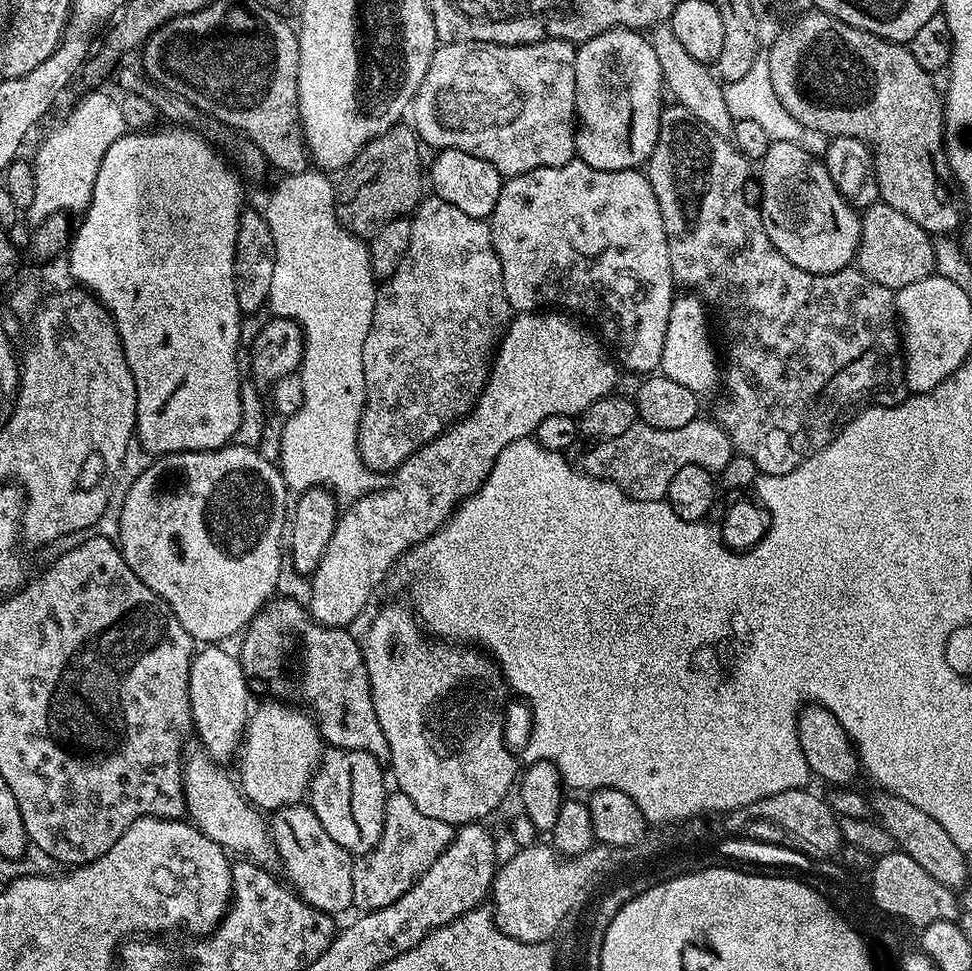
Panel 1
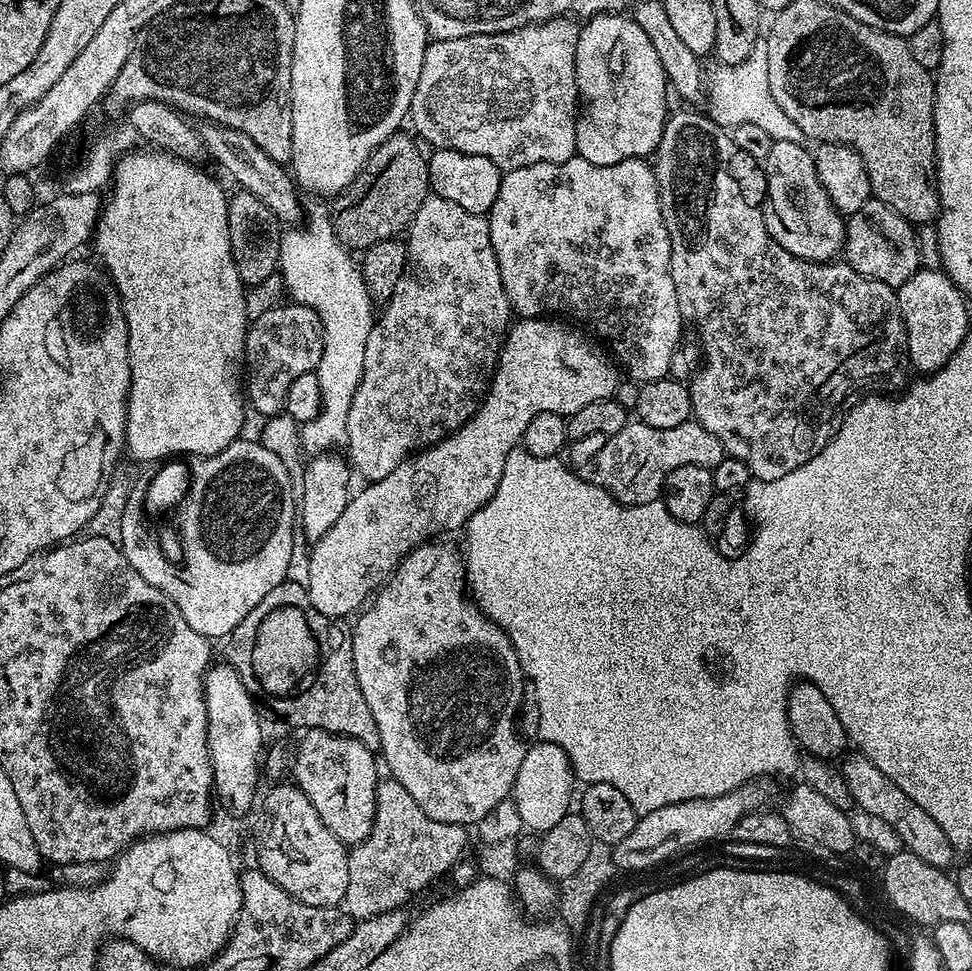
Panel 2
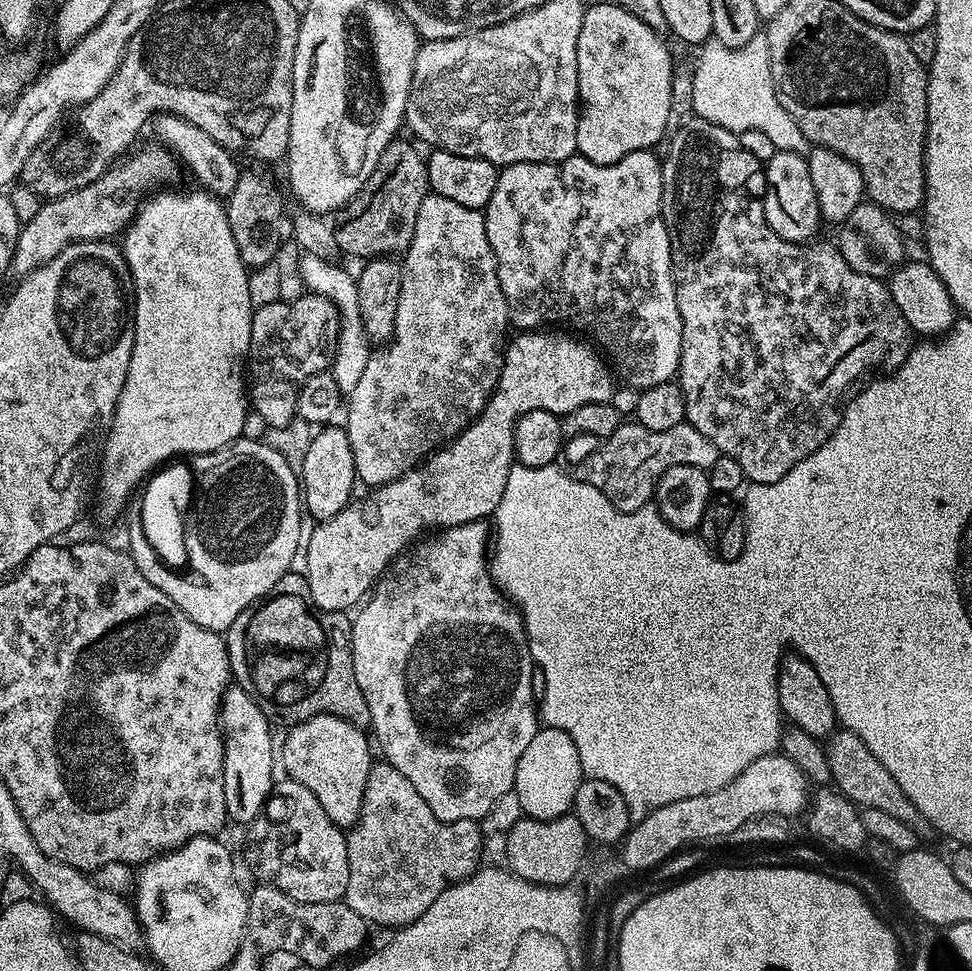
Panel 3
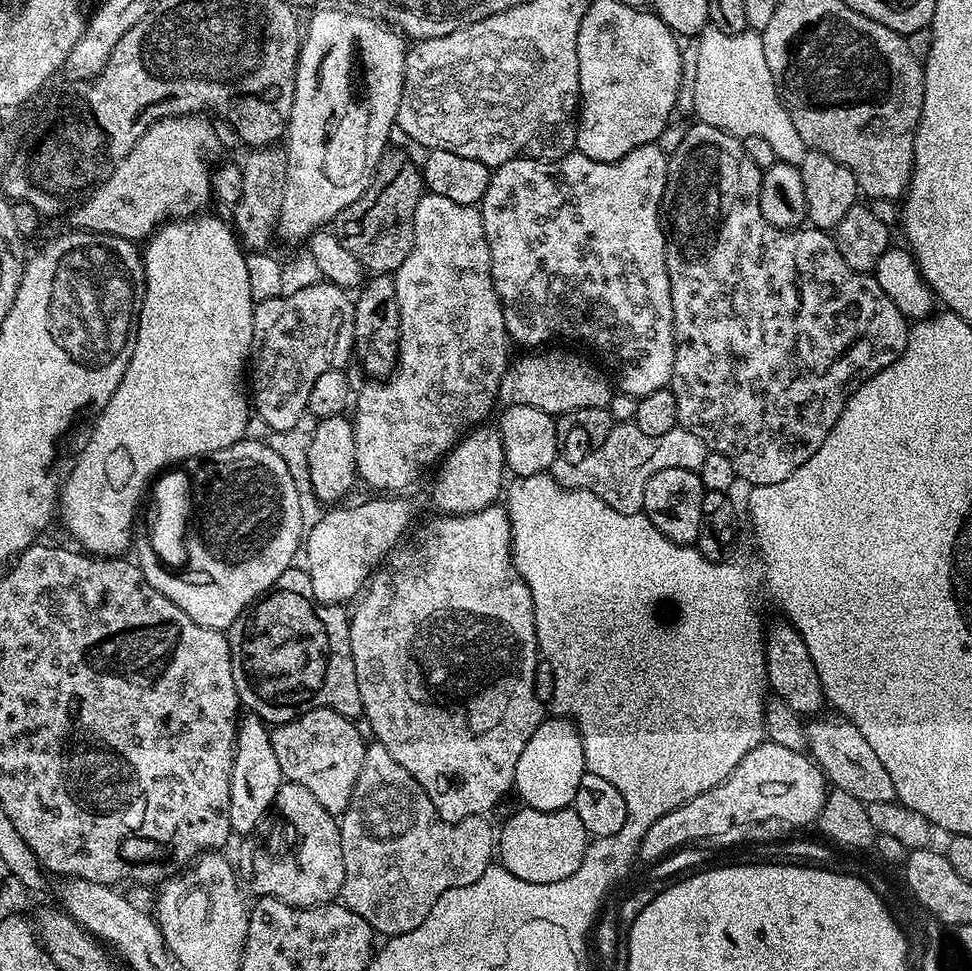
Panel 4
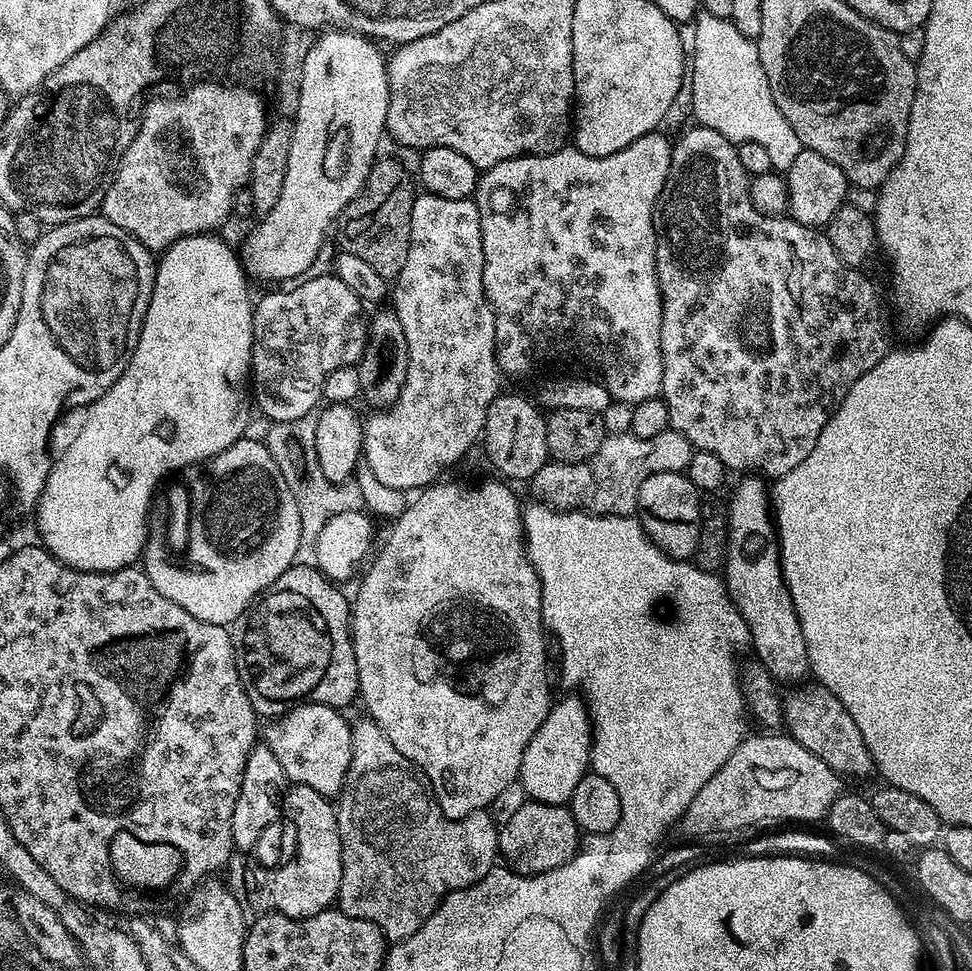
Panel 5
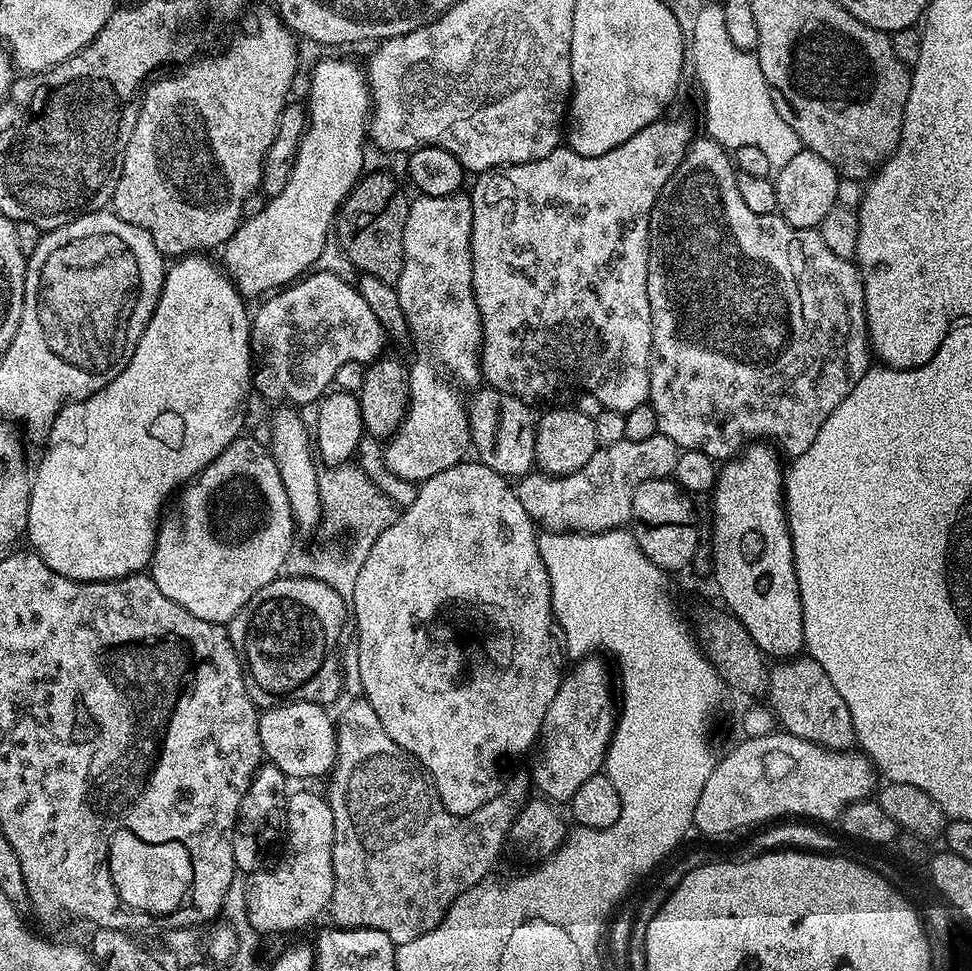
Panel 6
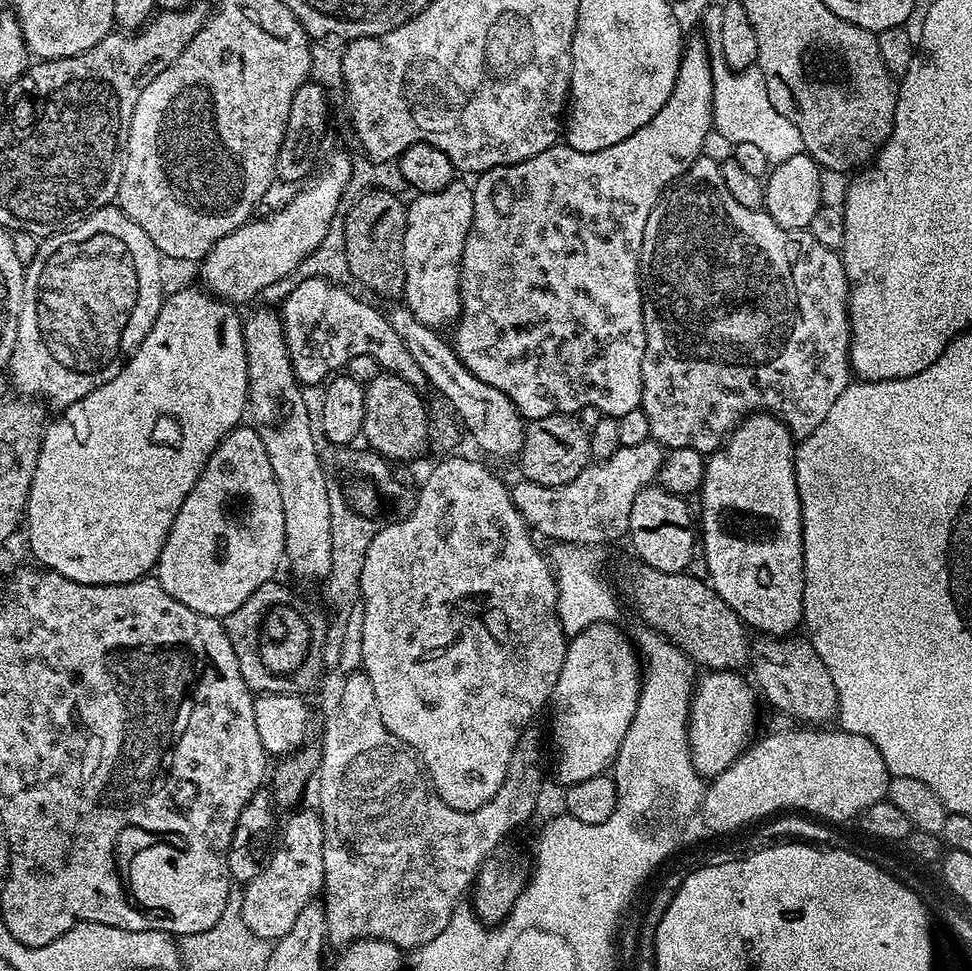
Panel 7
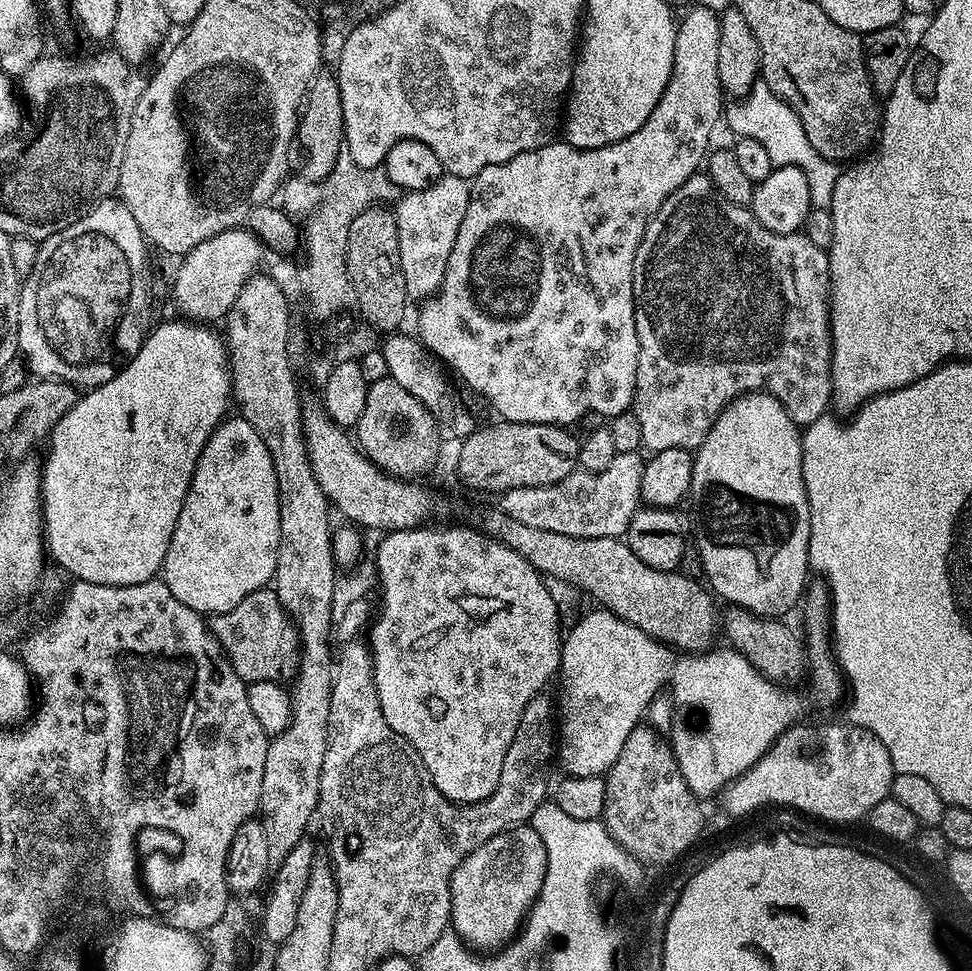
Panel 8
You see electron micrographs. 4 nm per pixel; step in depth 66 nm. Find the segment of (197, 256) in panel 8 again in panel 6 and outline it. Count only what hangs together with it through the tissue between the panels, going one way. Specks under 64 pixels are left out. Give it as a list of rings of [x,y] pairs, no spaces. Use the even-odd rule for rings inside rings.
[[[352,60],[318,61],[312,68],[312,85],[308,88],[306,107],[308,129],[300,139],[300,149],[282,194],[271,197],[261,212],[254,213],[252,217],[249,215],[222,246],[222,267],[245,298],[263,297],[273,290],[283,289],[301,279],[313,267],[311,264],[323,254],[328,244],[328,236],[330,240],[340,207],[365,171],[364,140],[366,144],[372,110],[372,94],[368,90],[365,69],[361,65],[359,68]]]

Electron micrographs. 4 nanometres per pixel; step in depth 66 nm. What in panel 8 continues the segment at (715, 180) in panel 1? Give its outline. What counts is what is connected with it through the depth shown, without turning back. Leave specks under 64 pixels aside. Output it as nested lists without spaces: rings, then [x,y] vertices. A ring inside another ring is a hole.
[[[706,174],[692,176],[652,215],[644,231],[642,242],[634,258],[634,322],[638,330],[638,374],[636,375],[636,393],[632,399],[630,411],[638,418],[642,430],[642,445],[649,453],[686,448],[695,450],[706,438],[716,421],[716,415],[732,400],[745,396],[747,392],[768,392],[790,414],[795,424],[807,426],[818,417],[825,415],[832,404],[832,327],[828,321],[830,307],[830,289],[828,286],[828,254],[810,242],[803,231],[790,234],[774,234],[766,230],[754,218],[754,214],[745,205],[727,200]]]

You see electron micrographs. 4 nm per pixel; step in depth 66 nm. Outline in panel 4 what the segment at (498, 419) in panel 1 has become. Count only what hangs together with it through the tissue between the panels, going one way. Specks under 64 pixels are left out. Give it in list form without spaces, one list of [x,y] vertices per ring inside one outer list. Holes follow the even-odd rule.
[[[548,350],[533,351],[524,354],[521,360],[513,359],[509,363],[500,383],[498,400],[501,405],[538,406],[556,414],[587,408],[607,408],[614,388],[609,377],[591,359],[583,360],[572,352],[544,351]],[[477,426],[452,447],[452,451],[440,461],[436,481],[432,484],[432,504],[435,511],[450,516],[465,516],[501,499],[505,487],[504,451],[502,438],[495,427]],[[376,498],[380,500],[364,500],[361,504],[352,504],[349,508],[340,508],[344,506],[332,506],[327,509],[320,517],[320,520],[316,524],[311,525],[307,529],[306,539],[302,544],[302,556],[308,559],[308,564],[306,563],[306,571],[310,582],[314,586],[314,594],[325,604],[339,604],[343,605],[344,600],[348,600],[353,596],[353,598],[359,597],[361,595],[362,589],[367,585],[370,577],[375,573],[376,569],[392,555],[394,549],[405,539],[406,533],[413,527],[412,524],[412,508],[404,500],[396,500],[400,498]]]

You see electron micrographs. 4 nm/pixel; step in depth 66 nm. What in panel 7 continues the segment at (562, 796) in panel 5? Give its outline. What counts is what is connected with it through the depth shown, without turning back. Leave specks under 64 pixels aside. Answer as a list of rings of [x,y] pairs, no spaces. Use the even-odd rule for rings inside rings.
[[[612,622],[591,624],[568,640],[562,674],[558,674],[550,701],[552,748],[556,751],[556,772],[561,785],[581,784],[586,778],[605,775],[613,767],[622,738],[632,721],[636,700],[640,697],[642,661],[633,641],[629,637],[627,640],[616,626]]]

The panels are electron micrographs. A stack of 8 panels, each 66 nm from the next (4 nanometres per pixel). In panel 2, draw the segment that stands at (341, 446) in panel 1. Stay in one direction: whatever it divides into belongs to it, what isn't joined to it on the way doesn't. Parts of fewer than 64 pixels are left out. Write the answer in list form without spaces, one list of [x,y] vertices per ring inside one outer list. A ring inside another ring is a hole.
[[[316,204],[312,208],[312,221],[303,226],[292,226],[280,238],[280,266],[279,279],[284,279],[288,292],[293,301],[302,306],[310,306],[320,315],[324,322],[324,349],[320,364],[316,368],[316,377],[320,383],[320,393],[324,405],[320,407],[318,418],[299,425],[299,447],[308,454],[323,454],[339,449],[348,443],[346,422],[350,414],[350,406],[354,402],[354,394],[360,385],[364,373],[364,355],[366,354],[366,338],[370,338],[370,330],[374,323],[374,305],[366,282],[360,273],[360,265],[354,259],[353,253],[345,248],[336,237],[336,229],[330,219],[330,212],[322,205]]]

